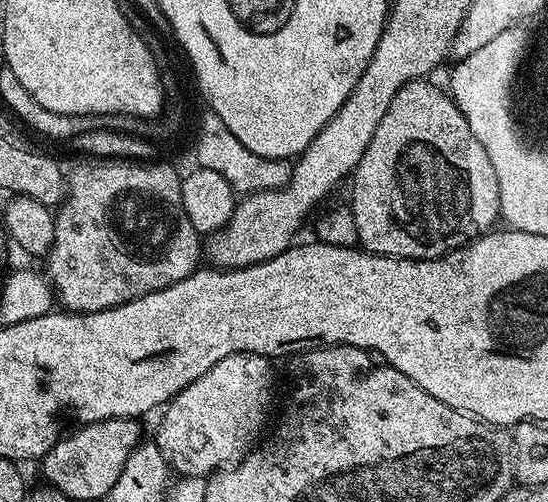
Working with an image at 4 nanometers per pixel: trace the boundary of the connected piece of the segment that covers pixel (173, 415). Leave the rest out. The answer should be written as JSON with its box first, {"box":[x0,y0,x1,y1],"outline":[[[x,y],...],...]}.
{"box":[153,353,275,479],"outline":[[[256,353],[225,355],[221,363],[213,363],[201,379],[193,379],[162,410],[163,418],[153,440],[180,478],[206,479],[251,452],[260,440],[259,432],[268,428],[267,416],[275,397],[275,373],[271,365],[268,358]]]}

